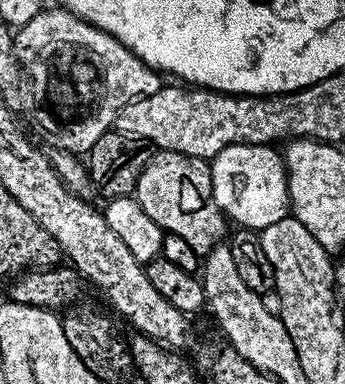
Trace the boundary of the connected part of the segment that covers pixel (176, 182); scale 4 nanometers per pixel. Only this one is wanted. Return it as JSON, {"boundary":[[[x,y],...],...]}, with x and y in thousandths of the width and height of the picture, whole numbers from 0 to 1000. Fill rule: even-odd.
{"boundary":[[[504,391],[443,393],[412,453],[394,466],[388,508],[412,547],[423,547],[423,557],[435,557],[435,568],[446,568],[446,578],[458,578],[458,589],[472,594],[478,607],[516,609],[516,620],[536,625],[551,638],[551,651],[562,651],[571,661],[600,661],[617,635],[635,635],[652,622],[655,565],[632,526],[620,526],[614,440],[600,417],[571,406],[542,406]]]}

